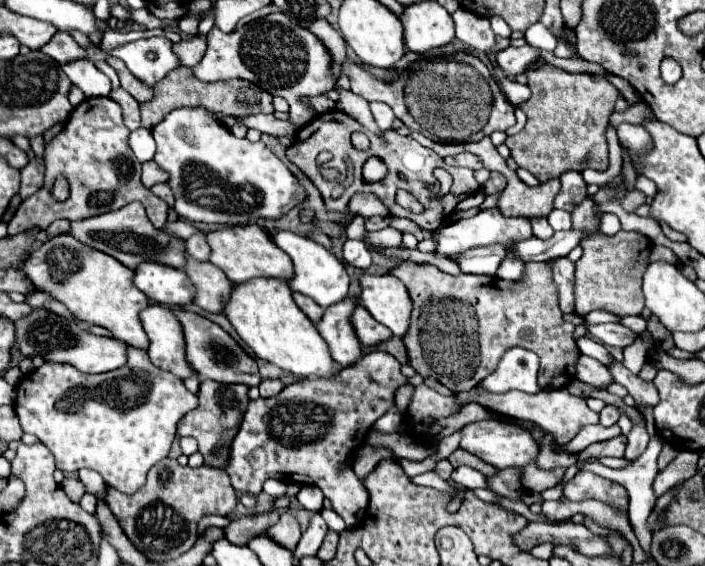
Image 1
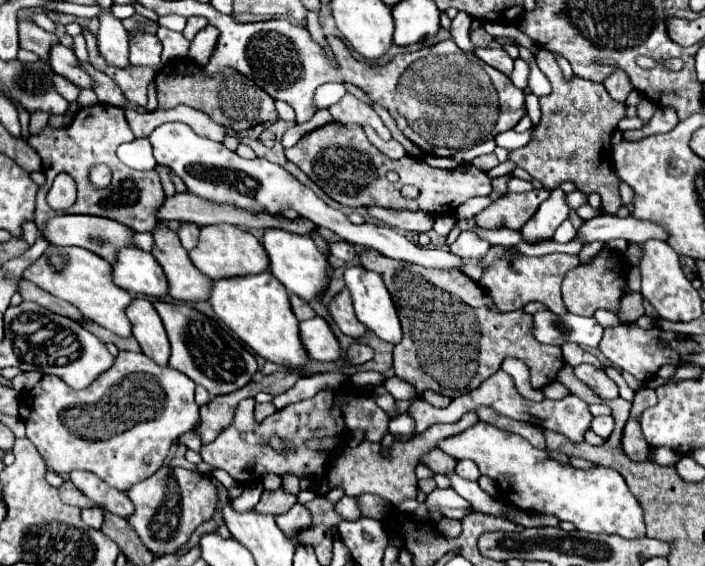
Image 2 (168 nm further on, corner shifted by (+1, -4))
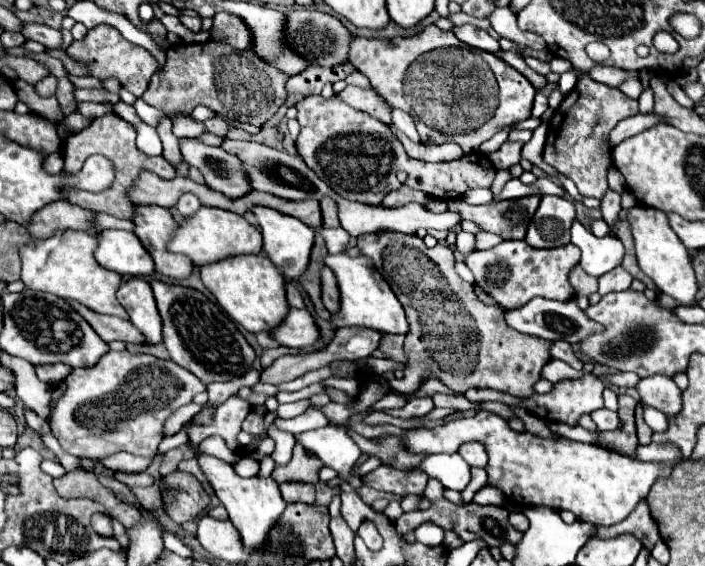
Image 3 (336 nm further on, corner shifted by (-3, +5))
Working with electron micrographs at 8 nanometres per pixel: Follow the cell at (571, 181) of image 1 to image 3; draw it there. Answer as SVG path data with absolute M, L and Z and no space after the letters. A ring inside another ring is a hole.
M543 196L527 228L525 242L533 248L557 248L569 242L569 228L575 220L575 206L567 198Z

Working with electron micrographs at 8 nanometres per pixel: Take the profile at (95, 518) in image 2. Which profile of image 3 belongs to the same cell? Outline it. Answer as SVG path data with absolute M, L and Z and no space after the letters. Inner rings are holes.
M95 512L95 516L91 516L91 526L97 534L101 536L113 536L113 526L111 526L111 518L107 514Z

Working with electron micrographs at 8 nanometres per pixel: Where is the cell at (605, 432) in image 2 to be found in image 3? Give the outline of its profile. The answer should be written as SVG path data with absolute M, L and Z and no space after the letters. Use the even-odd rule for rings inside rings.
M601 408L601 410L591 412L591 418L593 418L593 422L597 424L597 430L599 430L599 432L603 432L603 430L615 430L615 428L619 426L619 416L617 416L617 412L607 410L607 408Z

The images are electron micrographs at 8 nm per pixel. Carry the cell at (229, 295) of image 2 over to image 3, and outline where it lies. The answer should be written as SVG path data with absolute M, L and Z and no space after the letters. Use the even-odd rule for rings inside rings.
M243 254L225 258L207 266L201 266L201 280L211 290L211 294L217 298L219 306L227 312L234 322L239 322L245 330L257 334L267 332L271 334L271 328L283 320L285 312L289 310L287 296L283 292L285 278L283 274L267 260L265 254Z

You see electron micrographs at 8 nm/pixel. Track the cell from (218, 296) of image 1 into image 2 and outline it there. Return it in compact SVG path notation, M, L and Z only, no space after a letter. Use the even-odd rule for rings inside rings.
M159 223L153 229L153 239L155 245L151 249L151 255L159 261L167 277L169 295L185 303L207 301L211 293L211 279L203 277L203 273L199 273L195 265L191 265L191 259L183 249L177 233Z

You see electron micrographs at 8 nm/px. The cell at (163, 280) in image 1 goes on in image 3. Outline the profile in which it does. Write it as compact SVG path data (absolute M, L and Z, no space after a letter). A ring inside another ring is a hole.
M105 230L95 252L97 262L121 276L137 278L155 274L155 264L133 232Z

